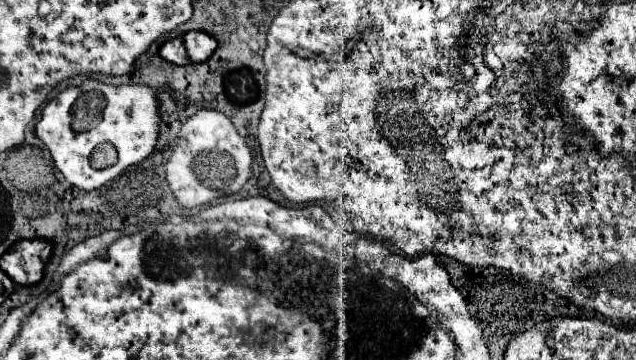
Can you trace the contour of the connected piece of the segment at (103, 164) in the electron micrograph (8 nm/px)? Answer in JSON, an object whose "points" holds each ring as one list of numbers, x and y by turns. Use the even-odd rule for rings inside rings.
{"points":[[88,79,78,87,64,89,44,107,36,135,46,143,56,167,72,185,94,191,154,151,158,125,160,103,150,85,106,85]]}

